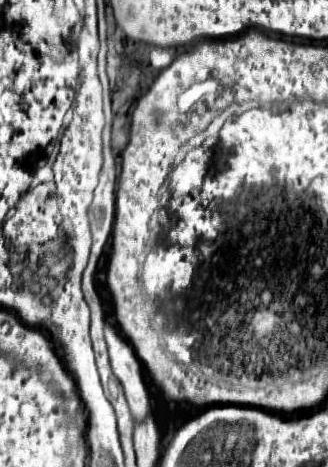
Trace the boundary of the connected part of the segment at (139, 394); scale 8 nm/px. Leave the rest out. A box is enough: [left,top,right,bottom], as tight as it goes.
[106,327,150,421]

